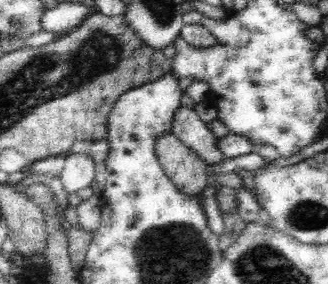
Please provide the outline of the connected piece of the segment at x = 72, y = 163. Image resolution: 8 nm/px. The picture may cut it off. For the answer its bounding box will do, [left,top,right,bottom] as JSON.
[60,153,95,193]

